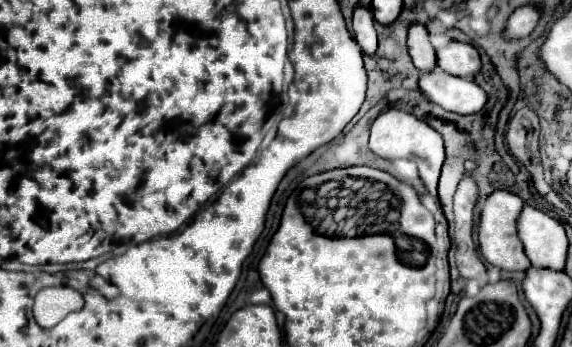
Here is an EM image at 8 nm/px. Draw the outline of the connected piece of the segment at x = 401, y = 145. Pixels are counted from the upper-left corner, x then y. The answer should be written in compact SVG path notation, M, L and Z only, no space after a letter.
M389 108L385 112L381 112L373 126L371 126L371 140L369 140L369 148L381 156L381 158L389 158L389 160L395 160L395 158L407 158L407 160L413 160L419 168L419 176L421 180L425 182L427 190L431 194L437 192L437 180L439 180L439 174L441 174L441 166L443 166L443 160L445 160L445 150L443 150L443 138L437 130L433 130L429 124L425 124L423 120L415 118L413 114L409 112L403 112L403 110L397 110L397 108Z

